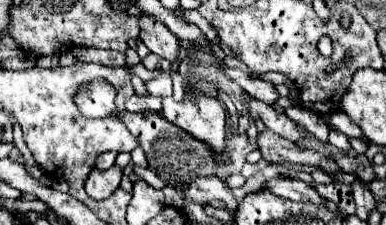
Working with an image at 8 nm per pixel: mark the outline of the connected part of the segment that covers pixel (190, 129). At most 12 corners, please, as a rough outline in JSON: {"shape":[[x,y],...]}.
{"shape":[[194,91],[178,103],[164,99],[162,117],[206,143],[230,165],[226,111],[218,99]]}

